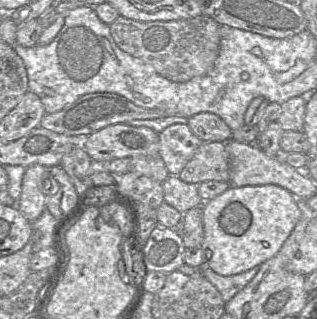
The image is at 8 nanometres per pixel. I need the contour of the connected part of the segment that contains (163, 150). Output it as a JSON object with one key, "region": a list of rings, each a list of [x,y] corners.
{"region":[[[174,124],[159,133],[159,155],[171,176],[179,176],[203,143],[187,124]]]}

